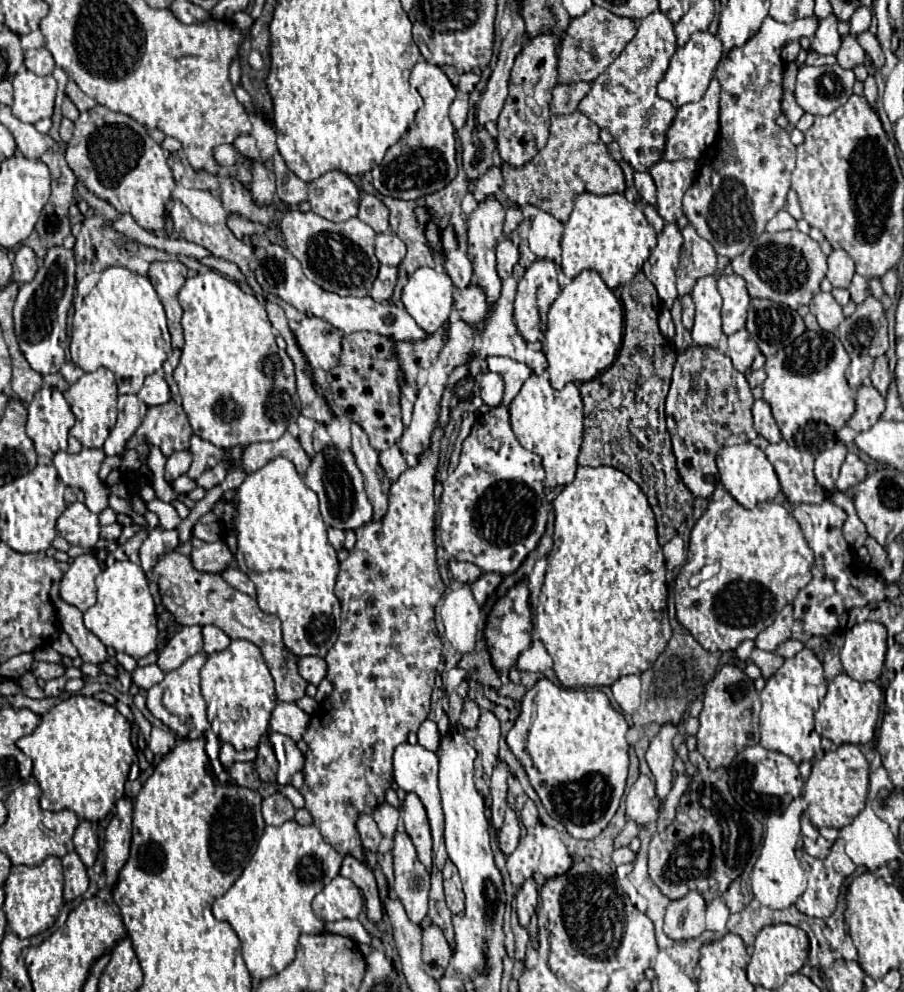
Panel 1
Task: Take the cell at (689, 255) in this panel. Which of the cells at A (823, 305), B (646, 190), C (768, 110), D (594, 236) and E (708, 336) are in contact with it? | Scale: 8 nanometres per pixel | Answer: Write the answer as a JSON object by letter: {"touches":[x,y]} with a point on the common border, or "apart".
{"A":"apart","B":"apart","C":{"touches":[704,238]},"D":"apart","E":{"touches":[699,278]}}

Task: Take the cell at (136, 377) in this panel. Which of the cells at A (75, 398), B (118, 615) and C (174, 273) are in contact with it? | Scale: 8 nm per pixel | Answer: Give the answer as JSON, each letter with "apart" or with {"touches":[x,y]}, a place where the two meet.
{"A":{"touches":[113,375]},"B":"apart","C":{"touches":[163,307]}}

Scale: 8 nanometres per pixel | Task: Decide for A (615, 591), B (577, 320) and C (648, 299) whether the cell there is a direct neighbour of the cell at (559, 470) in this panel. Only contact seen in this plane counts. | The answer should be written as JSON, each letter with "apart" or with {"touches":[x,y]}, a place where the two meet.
{"A":{"touches":[573,477]},"B":{"touches":[557,388]},"C":{"touches":[583,422]}}

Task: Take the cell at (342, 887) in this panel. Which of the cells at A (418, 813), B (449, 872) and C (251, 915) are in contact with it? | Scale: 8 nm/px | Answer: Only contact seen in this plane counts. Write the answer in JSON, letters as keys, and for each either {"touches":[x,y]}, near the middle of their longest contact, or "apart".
{"A":"apart","B":"apart","C":{"touches":[315,896]}}

